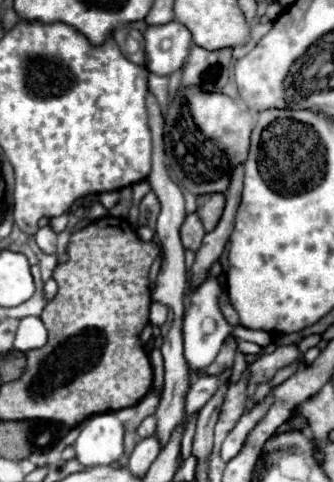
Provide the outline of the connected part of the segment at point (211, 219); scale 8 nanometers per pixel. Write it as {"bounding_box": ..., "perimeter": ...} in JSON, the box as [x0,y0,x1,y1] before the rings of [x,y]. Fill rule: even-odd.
{"bounding_box":[197,194,225,232],"perimeter":[[[223,194],[197,196],[197,216],[201,218],[207,232],[211,232],[217,226],[219,218],[223,214],[223,206],[225,206],[225,196]]]}

